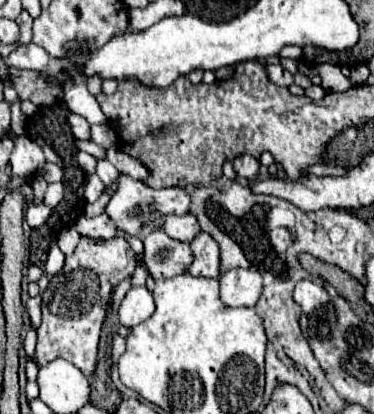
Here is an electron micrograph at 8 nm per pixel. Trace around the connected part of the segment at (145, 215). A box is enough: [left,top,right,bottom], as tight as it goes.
[104,174,190,236]

